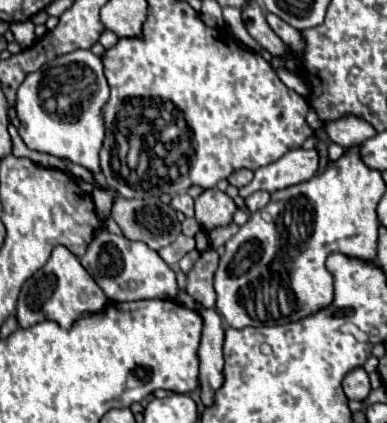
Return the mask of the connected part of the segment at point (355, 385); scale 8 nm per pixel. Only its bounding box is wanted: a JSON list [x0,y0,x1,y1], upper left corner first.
[342,369,370,401]

